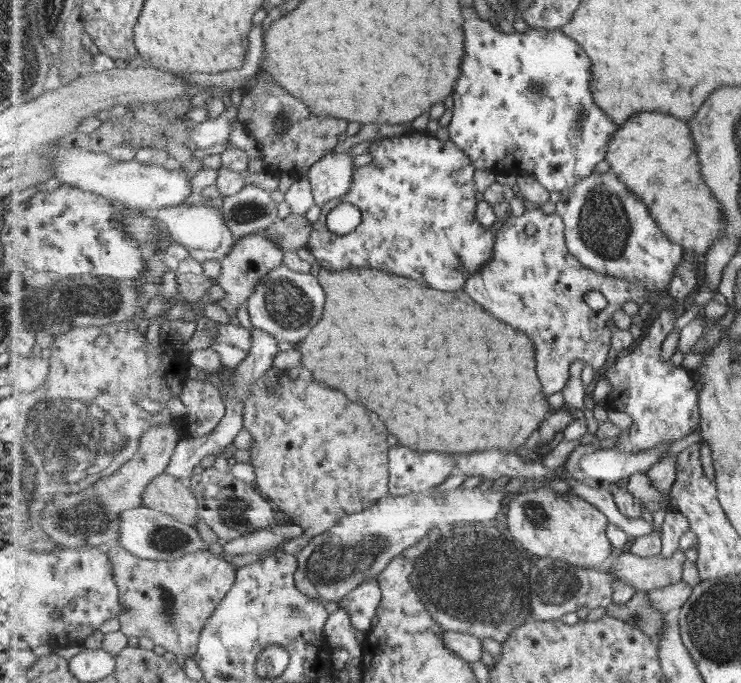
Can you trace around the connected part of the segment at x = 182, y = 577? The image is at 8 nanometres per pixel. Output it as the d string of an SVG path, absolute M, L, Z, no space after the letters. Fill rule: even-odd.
M118 544L111 545L107 554L113 562L121 594L119 602L123 612L116 617L120 630L127 637L146 636L181 660L193 657L198 651L207 619L234 587L238 568L225 562L219 554L208 551L183 556L173 562L141 560Z

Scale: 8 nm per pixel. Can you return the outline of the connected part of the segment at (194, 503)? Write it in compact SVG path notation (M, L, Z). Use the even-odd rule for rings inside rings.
M168 473L157 476L145 490L143 505L173 515L177 520L197 528L199 501L192 487L185 486Z

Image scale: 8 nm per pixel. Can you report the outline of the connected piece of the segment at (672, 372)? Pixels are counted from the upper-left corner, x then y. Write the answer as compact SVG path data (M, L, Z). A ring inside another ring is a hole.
M663 306L659 316L645 330L645 337L637 341L629 354L619 354L617 361L602 374L611 390L604 398L603 409L626 413L633 424L629 429L628 447L635 451L649 451L675 444L693 434L700 426L699 395L692 373L685 373L671 362L663 360L663 343L676 328L677 316L673 306Z

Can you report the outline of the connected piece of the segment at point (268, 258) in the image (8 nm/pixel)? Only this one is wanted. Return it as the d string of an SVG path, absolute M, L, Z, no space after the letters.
M264 231L247 234L235 242L233 250L221 260L221 273L217 277L217 282L226 293L218 302L228 316L237 316L239 308L247 309L247 302L255 294L255 288L262 284L263 278L271 270L275 270L283 264L283 251L279 242L271 240Z

